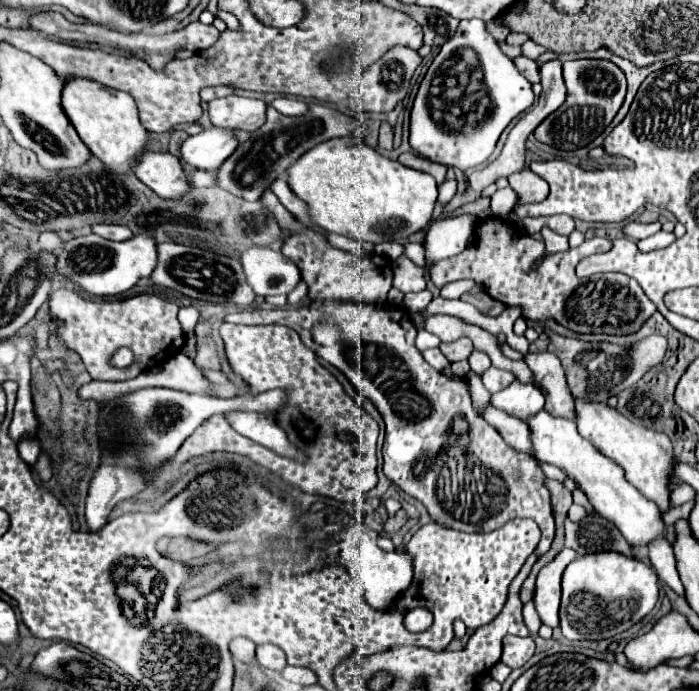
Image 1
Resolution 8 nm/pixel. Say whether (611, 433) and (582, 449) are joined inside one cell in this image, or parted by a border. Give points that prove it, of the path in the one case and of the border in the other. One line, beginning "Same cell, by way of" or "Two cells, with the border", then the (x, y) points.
Two cells, with the border (575, 421), (580, 436), (591, 442), (602, 454), (605, 454), (618, 464), (624, 470), (628, 482), (631, 482), (632, 485)

